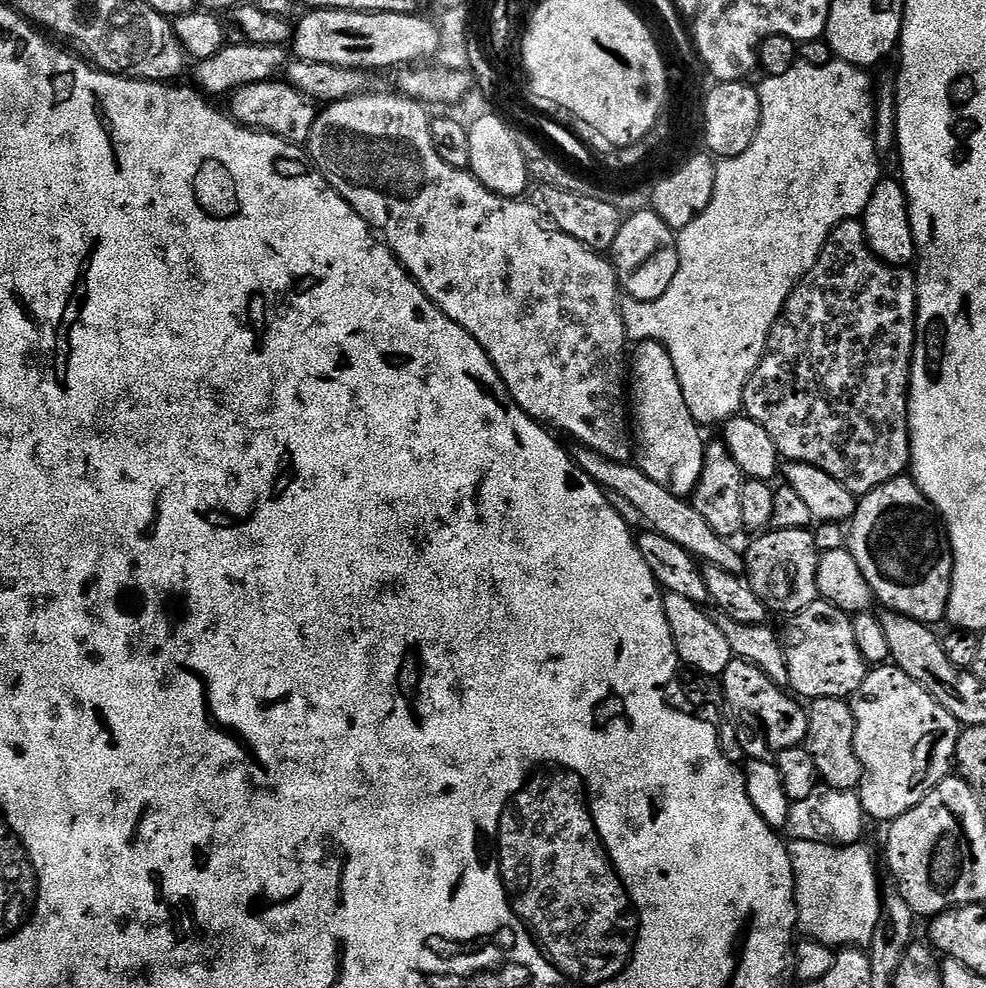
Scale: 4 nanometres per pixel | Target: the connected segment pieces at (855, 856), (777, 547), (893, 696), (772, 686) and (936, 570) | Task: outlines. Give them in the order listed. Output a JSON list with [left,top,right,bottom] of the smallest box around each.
[[788,840,881,950],[743,528,822,614],[850,666,962,822],[722,658,808,754],[846,475,952,626]]

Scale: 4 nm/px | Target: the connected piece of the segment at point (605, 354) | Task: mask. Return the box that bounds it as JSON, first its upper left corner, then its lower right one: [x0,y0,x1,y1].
[306,90,634,461]

